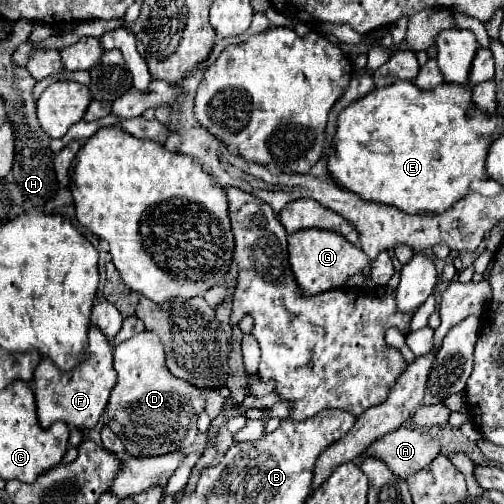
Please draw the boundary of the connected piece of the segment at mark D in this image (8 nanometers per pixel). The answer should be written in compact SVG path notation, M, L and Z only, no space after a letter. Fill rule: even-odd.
M142 331L114 347L114 369L118 383L112 389L106 417L108 427L122 439L126 453L134 457L164 455L194 443L196 419L204 409L204 395L168 371L162 343L154 333Z

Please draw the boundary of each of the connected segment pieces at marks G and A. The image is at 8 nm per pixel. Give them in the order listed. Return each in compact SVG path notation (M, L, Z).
M306 229L292 233L288 237L288 261L296 285L304 295L318 295L322 291L336 289L344 285L350 277L368 271L372 263L370 257L358 245L348 243L342 235L334 231L320 231L320 229Z
M400 427L378 439L378 459L400 479L424 469L438 453L438 439L408 427Z

